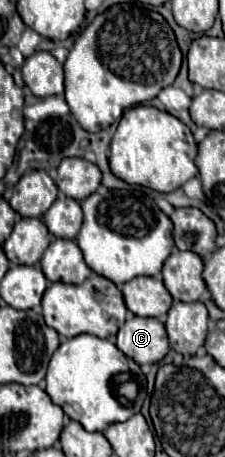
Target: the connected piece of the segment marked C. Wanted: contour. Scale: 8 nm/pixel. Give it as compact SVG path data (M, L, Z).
M129 313L125 325L117 333L117 347L135 363L151 365L165 357L169 343L159 319Z

